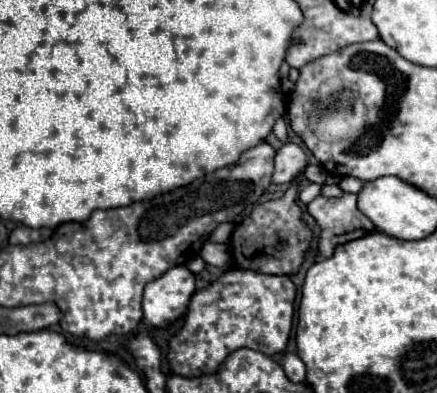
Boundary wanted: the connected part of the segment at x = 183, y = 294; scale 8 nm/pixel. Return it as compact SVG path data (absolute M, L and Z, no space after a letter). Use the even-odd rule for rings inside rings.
M185 265L167 269L161 277L145 285L143 325L169 327L187 311L195 291L195 275Z

